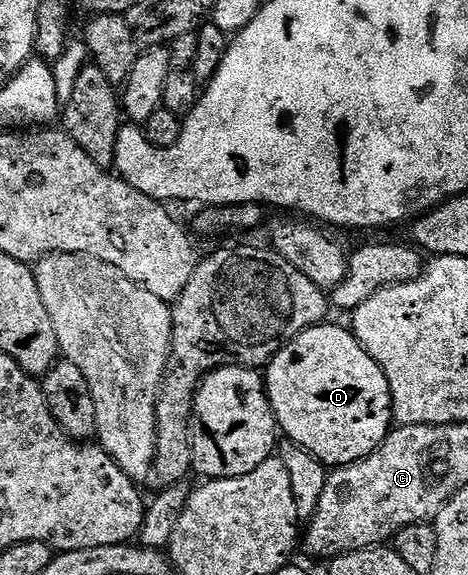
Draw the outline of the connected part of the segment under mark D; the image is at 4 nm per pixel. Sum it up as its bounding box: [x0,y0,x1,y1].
[266,322,394,466]

